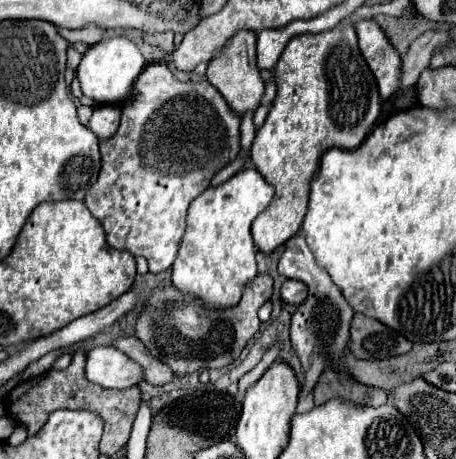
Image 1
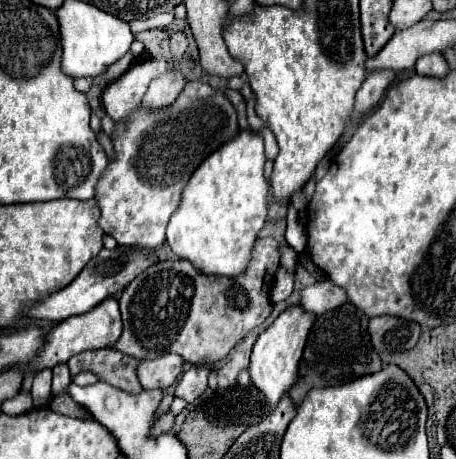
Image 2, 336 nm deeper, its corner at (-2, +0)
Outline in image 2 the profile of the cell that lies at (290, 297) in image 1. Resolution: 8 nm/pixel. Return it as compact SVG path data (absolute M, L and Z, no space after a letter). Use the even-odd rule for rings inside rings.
M319 280L313 286L307 286L301 294L301 306L313 314L325 314L339 308L347 302L347 294L341 286L331 280Z

